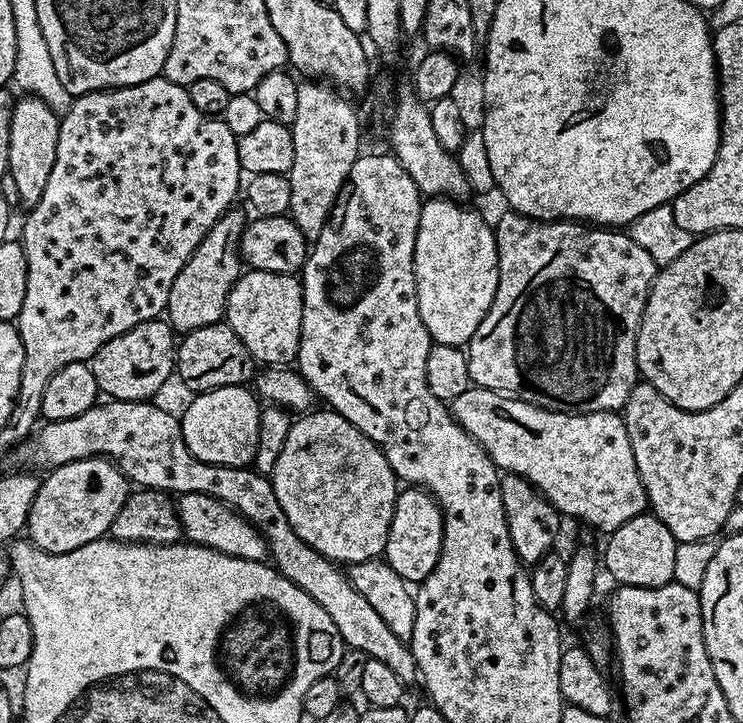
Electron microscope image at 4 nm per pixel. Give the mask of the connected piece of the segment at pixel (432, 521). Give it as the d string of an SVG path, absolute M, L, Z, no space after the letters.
M408 486L396 497L394 514L382 556L409 585L416 586L432 573L444 545L444 514L432 493L419 486Z

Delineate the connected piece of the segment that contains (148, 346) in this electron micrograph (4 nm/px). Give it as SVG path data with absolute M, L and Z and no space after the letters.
M157 318L155 320L147 320L138 326L134 326L130 330L126 330L122 334L118 334L118 338L110 338L110 342L106 342L99 348L91 358L92 373L98 382L101 393L105 397L114 400L147 400L151 401L152 396L168 379L173 379L176 371L176 349L178 347L177 333L173 332L172 325L167 319Z

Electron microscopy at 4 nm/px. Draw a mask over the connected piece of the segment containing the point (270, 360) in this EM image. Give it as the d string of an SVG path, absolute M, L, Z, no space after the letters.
M248 270L228 292L226 323L240 335L246 350L261 365L288 366L300 354L303 309L304 285L295 275Z

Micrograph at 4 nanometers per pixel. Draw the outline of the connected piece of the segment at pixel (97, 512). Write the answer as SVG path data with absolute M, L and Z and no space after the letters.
M102 456L66 462L66 466L52 469L40 480L40 489L30 506L27 539L44 552L66 554L107 537L128 500L128 488L130 481Z

